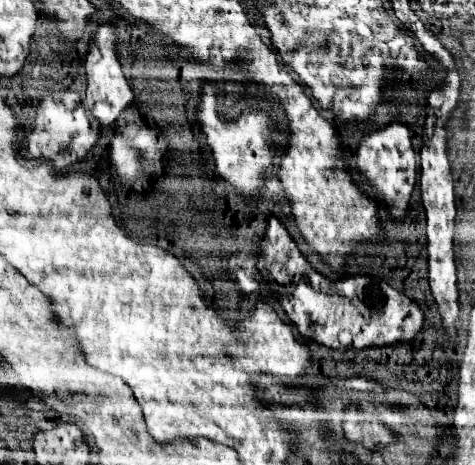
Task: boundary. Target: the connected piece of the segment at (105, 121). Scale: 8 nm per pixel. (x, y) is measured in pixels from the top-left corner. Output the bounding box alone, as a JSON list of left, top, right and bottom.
[84,22,134,126]

